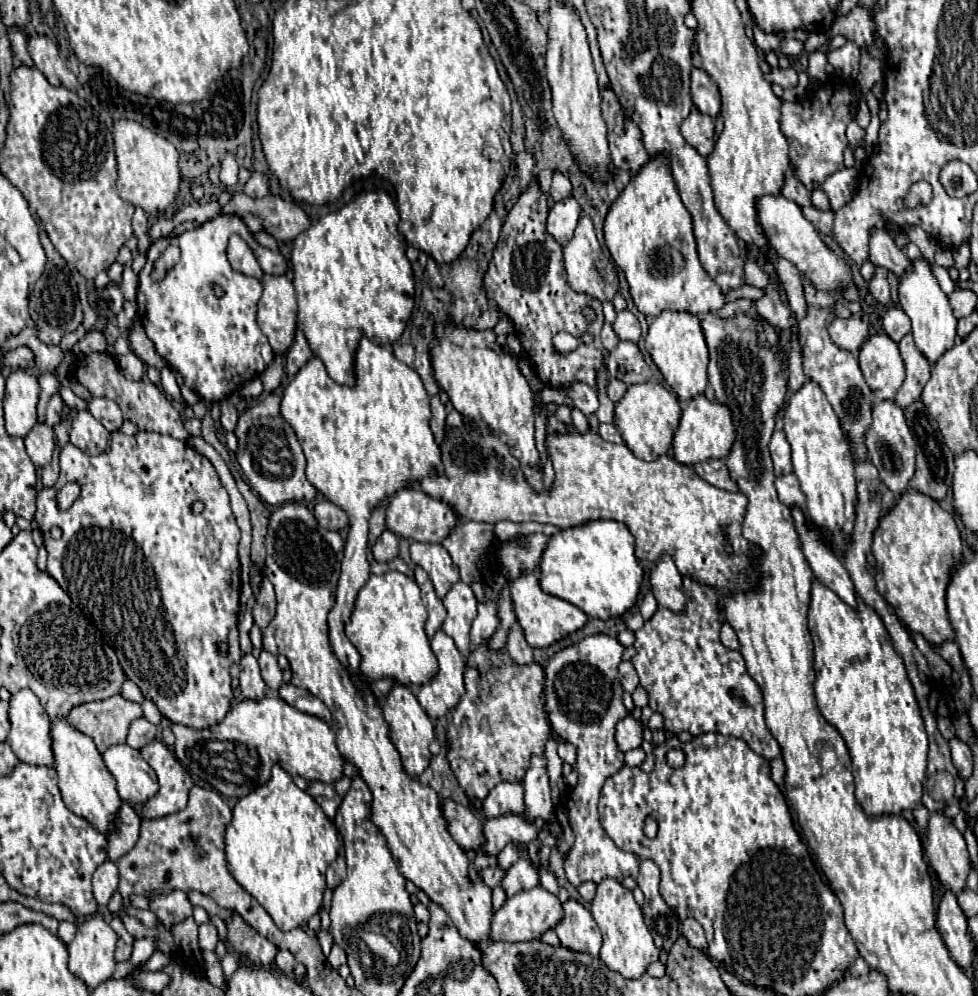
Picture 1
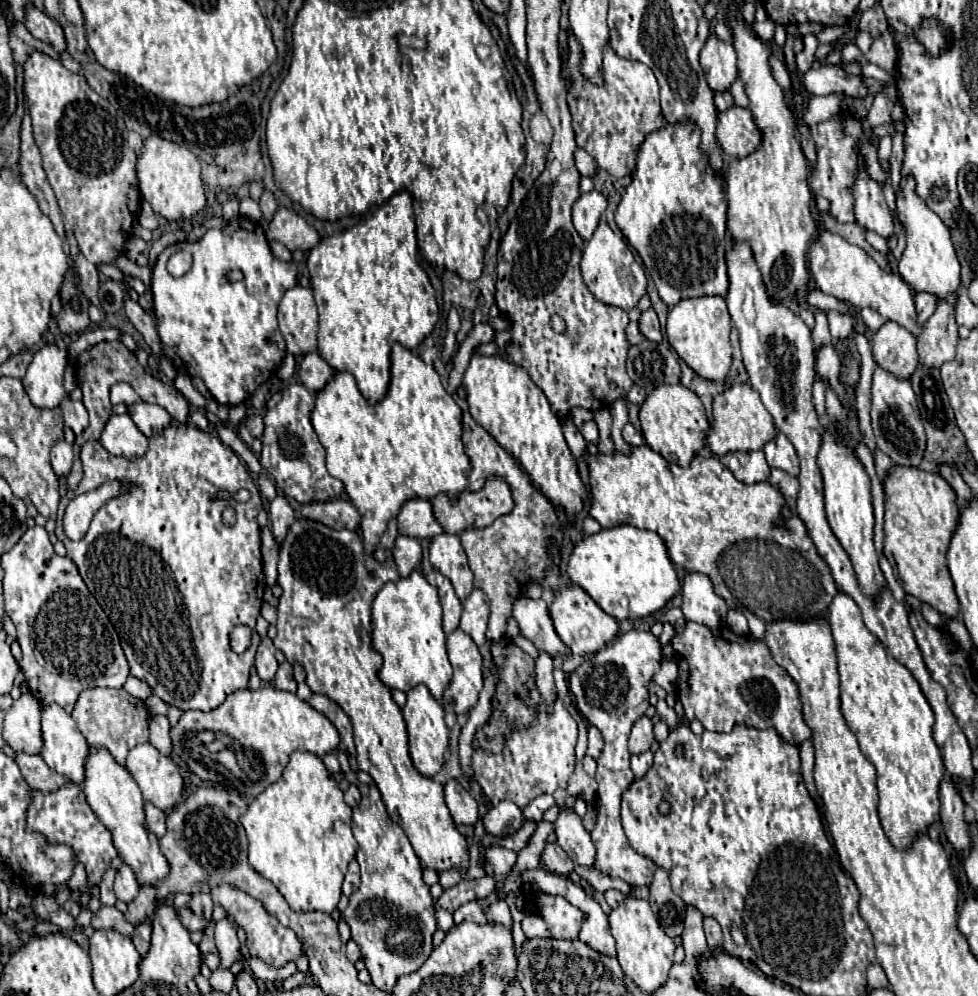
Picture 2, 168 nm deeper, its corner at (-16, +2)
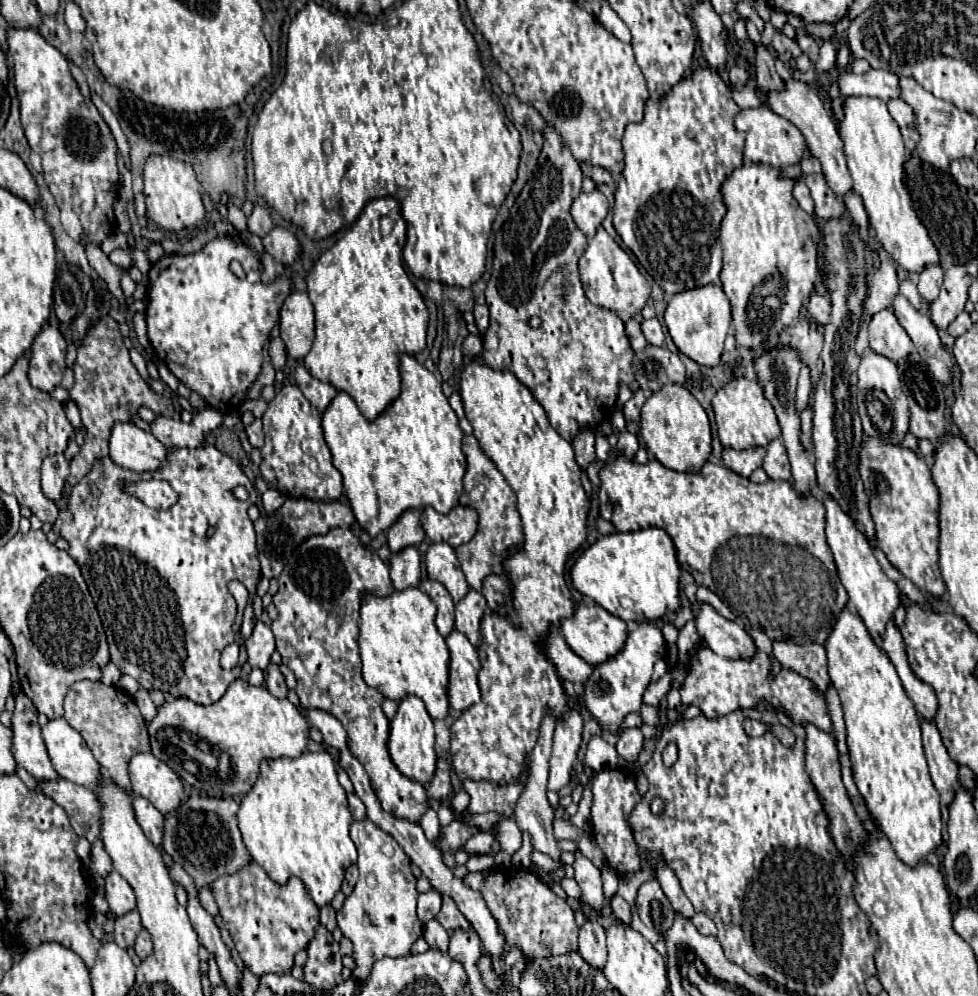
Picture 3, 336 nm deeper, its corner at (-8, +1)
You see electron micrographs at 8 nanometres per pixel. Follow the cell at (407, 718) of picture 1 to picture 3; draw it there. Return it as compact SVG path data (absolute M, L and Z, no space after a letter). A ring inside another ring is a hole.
M408 696L400 700L398 712L394 720L390 722L390 738L388 738L388 750L390 758L396 764L396 768L408 776L410 780L416 780L420 784L428 784L436 770L436 742L434 742L434 722L424 706L424 702L418 696Z

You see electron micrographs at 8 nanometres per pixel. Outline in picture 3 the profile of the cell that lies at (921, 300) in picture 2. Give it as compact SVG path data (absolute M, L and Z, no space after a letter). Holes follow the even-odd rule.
M928 266L928 268L924 268L924 272L920 272L918 294L926 304L932 304L936 300L940 284L942 284L942 276L944 276L942 266Z

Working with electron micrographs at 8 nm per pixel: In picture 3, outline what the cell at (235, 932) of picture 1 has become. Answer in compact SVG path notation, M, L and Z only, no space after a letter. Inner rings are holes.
M254 862L244 866L234 876L222 876L216 882L210 884L210 890L214 894L214 900L220 908L220 916L234 940L234 946L242 958L242 962L260 978L268 972L274 974L288 974L294 966L294 956L308 946L308 940L312 940L314 930L318 926L318 906L308 896L304 884L300 880L292 878L286 886L278 886L268 878L268 874Z

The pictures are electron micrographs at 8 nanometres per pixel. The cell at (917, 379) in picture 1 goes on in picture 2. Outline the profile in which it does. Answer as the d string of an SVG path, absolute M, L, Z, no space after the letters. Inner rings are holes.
M952 293L948 303L938 303L934 315L924 325L924 331L918 339L920 361L928 367L942 367L954 359L958 339L956 295Z

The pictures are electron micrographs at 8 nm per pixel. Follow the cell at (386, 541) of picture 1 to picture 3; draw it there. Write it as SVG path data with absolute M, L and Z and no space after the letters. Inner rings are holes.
M414 546L402 548L390 558L390 578L396 590L418 586L420 582L420 554Z

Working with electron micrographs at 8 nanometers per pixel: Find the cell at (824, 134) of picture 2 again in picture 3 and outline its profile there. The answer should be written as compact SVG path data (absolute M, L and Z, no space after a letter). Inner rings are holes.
M810 174L804 178L806 186L810 188L810 196L816 204L816 218L820 220L834 220L848 214L846 204L842 198L838 198L826 184L822 174Z

